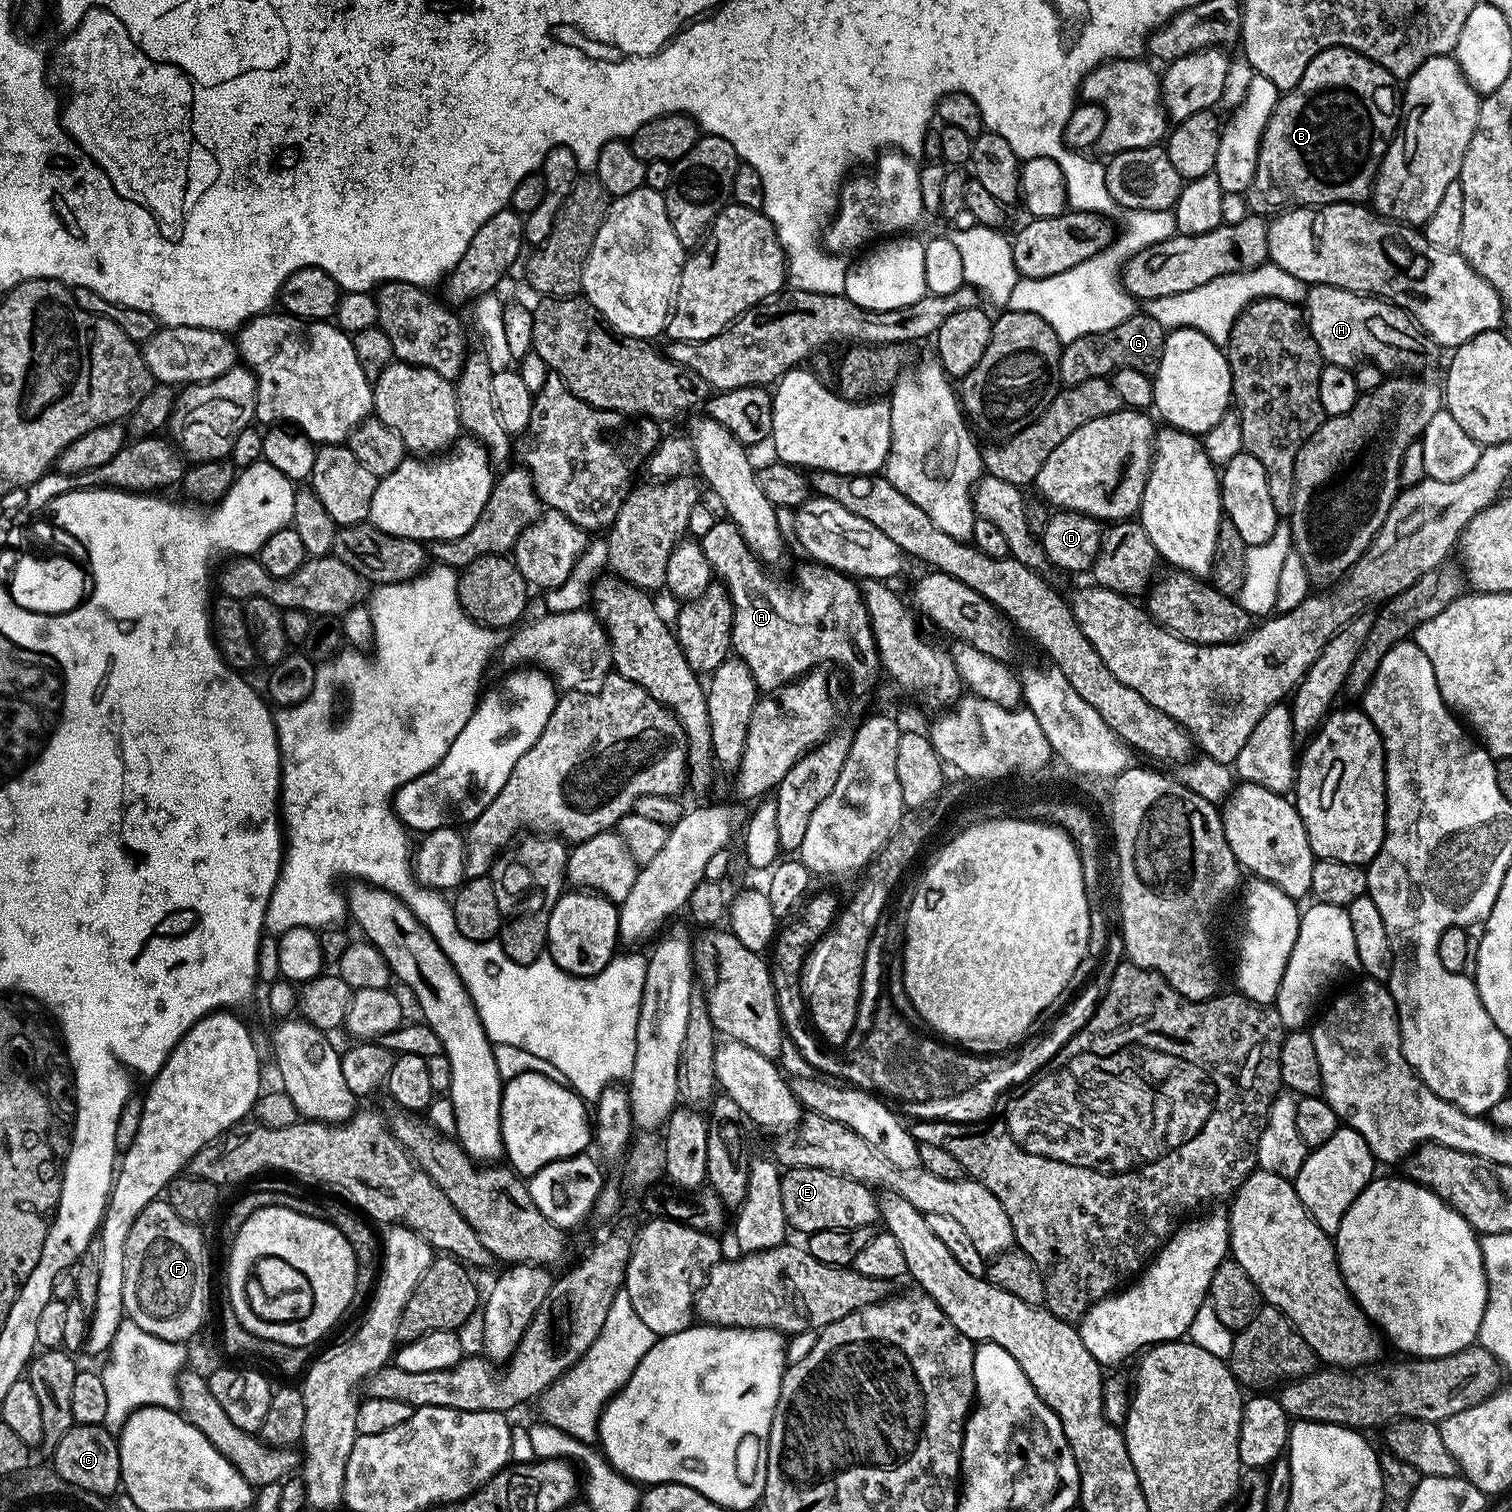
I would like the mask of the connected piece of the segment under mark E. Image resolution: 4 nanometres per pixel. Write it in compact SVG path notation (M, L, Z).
M788 1168L781 1175L780 1185L782 1186L782 1210L786 1210L788 1227L795 1231L797 1228L798 1231L804 1232L803 1234L835 1228L867 1228L880 1220L877 1193L869 1185L851 1180L849 1176L839 1176L817 1168Z

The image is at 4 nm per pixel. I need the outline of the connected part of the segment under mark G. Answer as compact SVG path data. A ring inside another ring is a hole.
M1137 314L1126 318L1126 322L1118 322L1118 326L1114 326L1114 330L1106 330L1105 332L1099 332L1099 334L1086 334L1082 338L1074 338L1074 342L1065 344L1060 349L1059 383L1064 386L1071 386L1081 384L1087 380L1108 378L1119 368L1133 368L1139 372L1155 374L1162 362L1165 335L1166 329L1158 322L1154 322L1154 318L1150 318L1147 314Z

